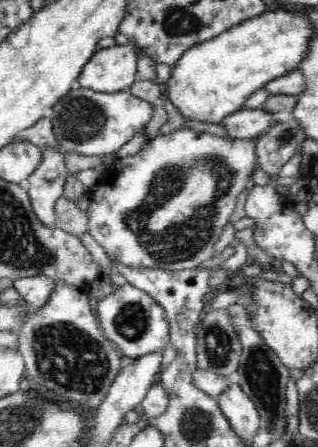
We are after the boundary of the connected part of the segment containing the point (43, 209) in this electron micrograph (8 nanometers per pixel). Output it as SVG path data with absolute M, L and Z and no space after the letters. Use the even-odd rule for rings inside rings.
M56 147L41 148L40 164L25 184L34 214L48 227L55 226L56 200L63 196L68 174L64 153Z

